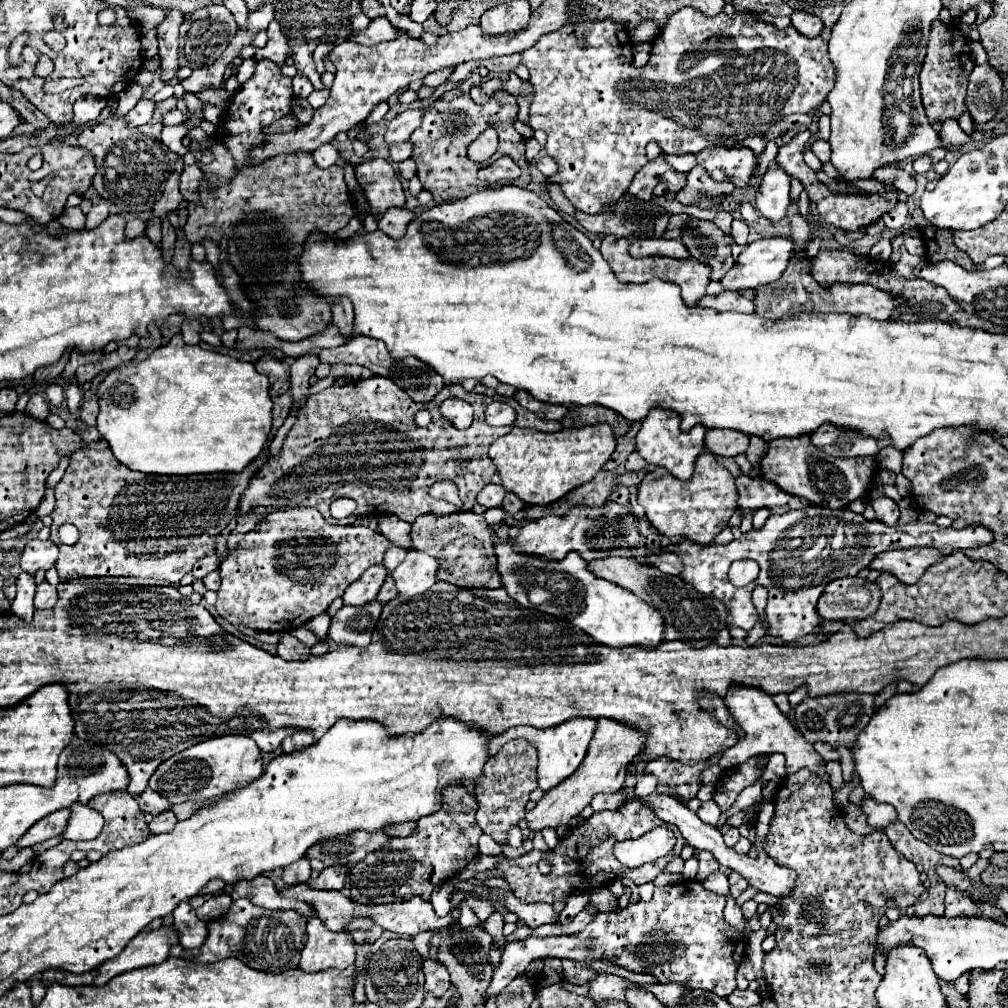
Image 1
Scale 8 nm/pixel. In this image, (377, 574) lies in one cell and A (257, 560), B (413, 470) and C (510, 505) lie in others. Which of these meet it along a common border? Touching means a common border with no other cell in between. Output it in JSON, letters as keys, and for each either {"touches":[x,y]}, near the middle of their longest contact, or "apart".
{"A":{"touches":[360,576]},"B":"apart","C":"apart"}

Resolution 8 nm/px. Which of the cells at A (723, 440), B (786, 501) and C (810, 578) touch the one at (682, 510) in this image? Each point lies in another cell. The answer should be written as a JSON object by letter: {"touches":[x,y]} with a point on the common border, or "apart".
{"A":{"touches":[710,451]},"B":{"touches":[737,492]},"C":{"touches":[698,543]}}

